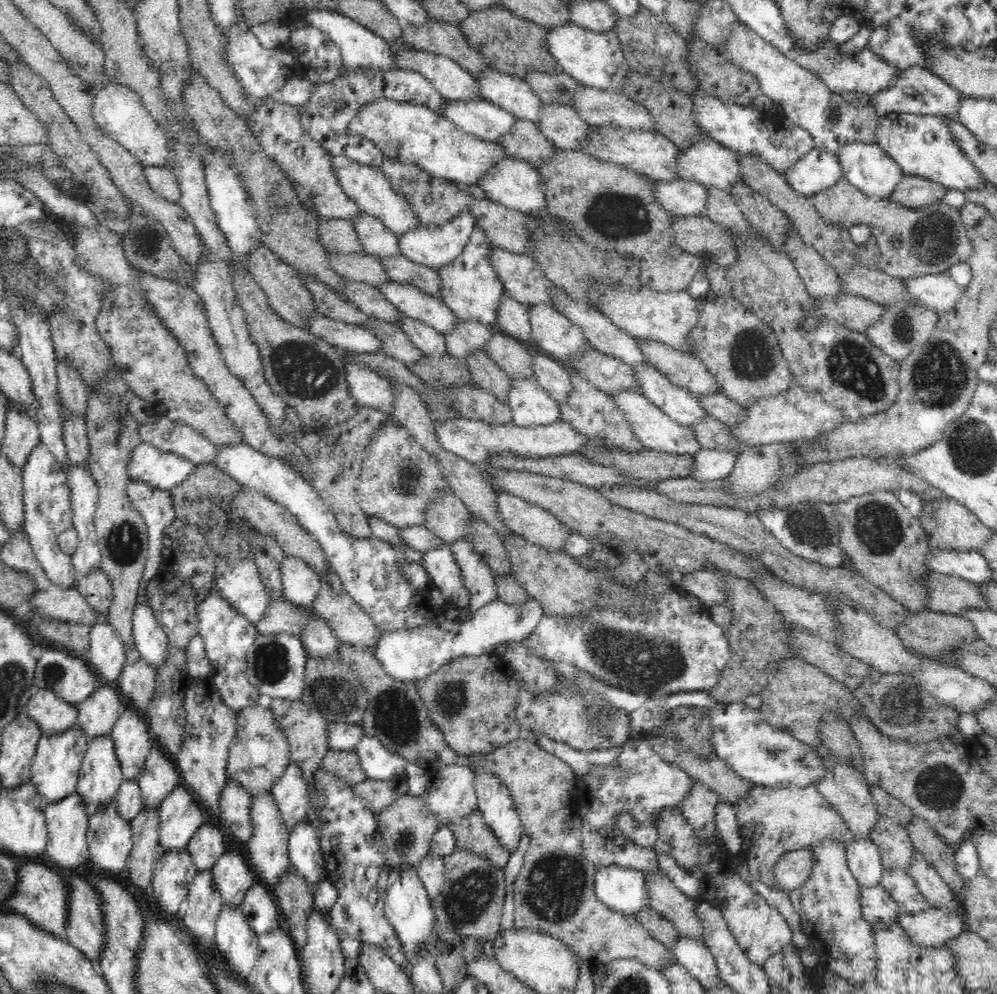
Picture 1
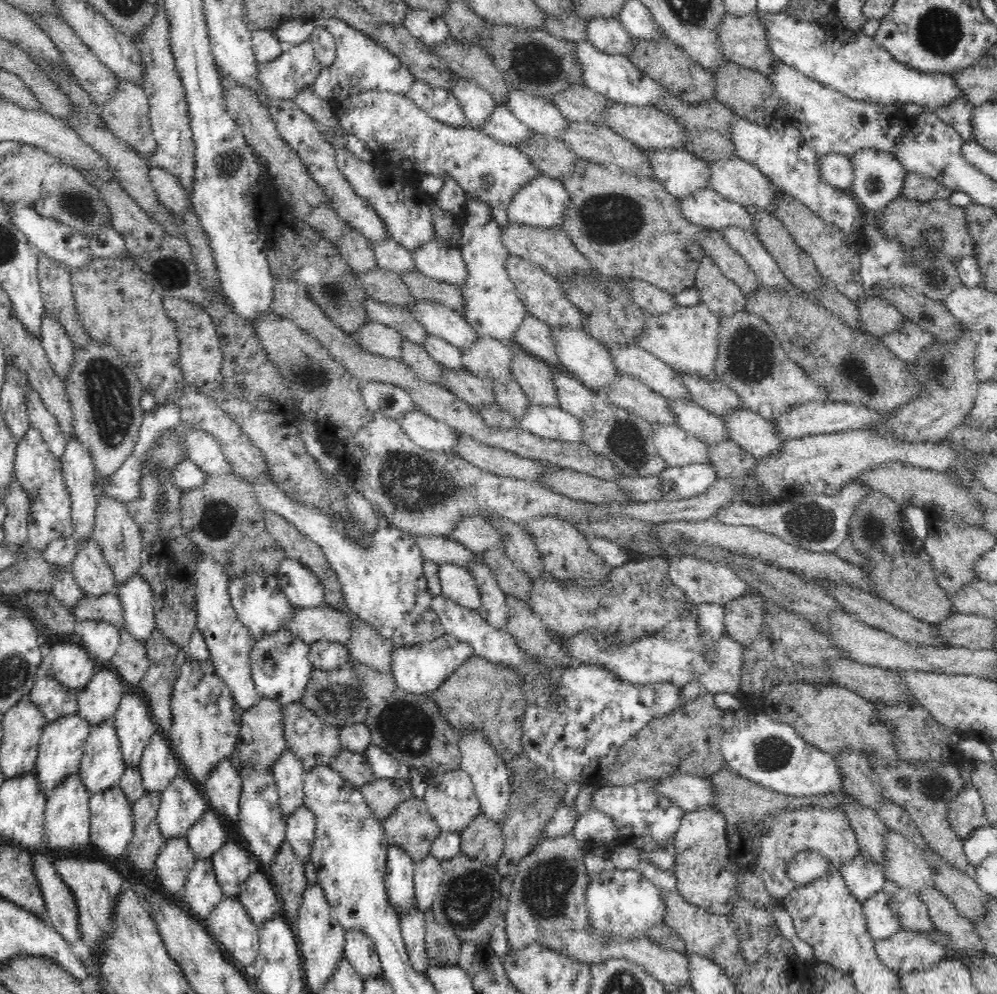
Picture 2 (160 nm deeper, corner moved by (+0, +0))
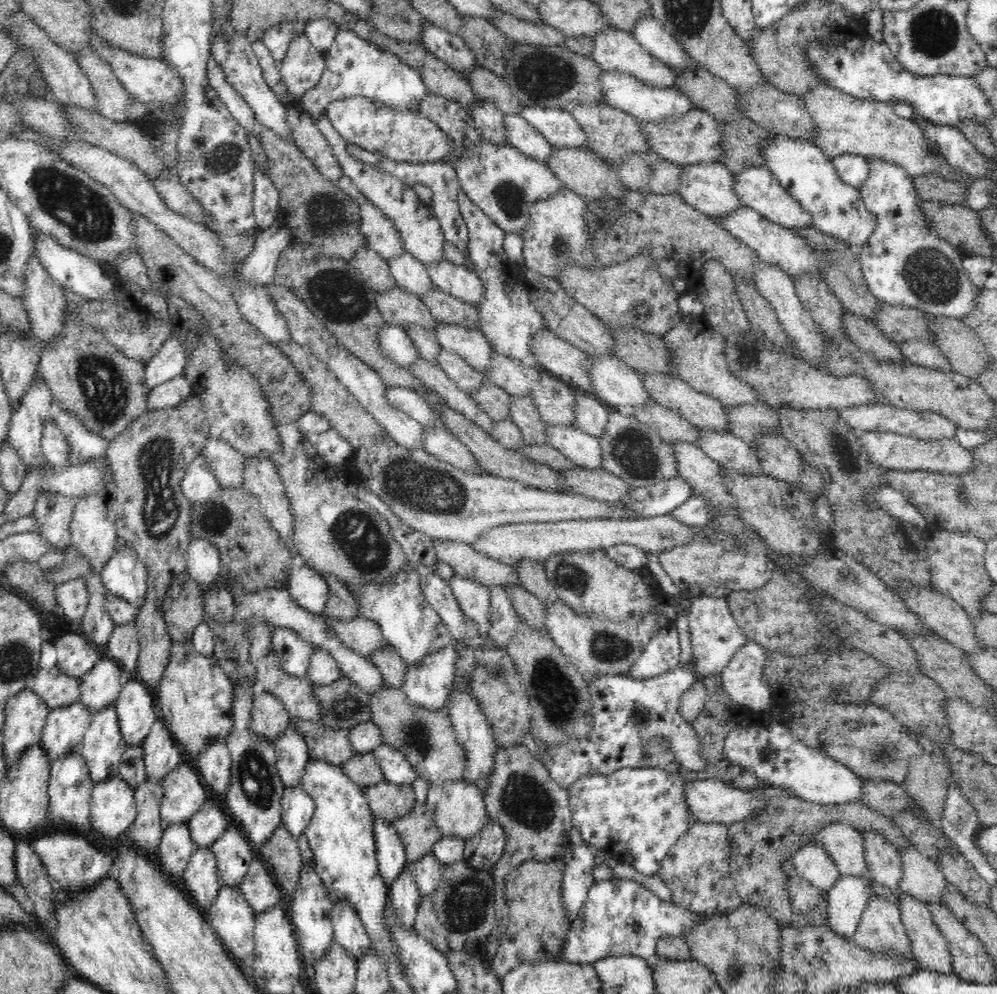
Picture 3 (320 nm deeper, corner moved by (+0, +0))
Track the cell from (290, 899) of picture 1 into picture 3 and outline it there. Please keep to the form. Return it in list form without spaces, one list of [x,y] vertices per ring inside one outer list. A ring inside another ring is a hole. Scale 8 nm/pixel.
[[[282,824],[259,846],[259,849],[264,864],[280,888],[282,904],[290,918],[289,906],[298,887],[300,869],[303,865],[298,839]]]

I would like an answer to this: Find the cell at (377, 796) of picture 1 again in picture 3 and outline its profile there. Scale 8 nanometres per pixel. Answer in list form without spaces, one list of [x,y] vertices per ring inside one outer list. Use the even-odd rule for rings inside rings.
[[[386,780],[365,788],[374,817],[392,823],[414,808],[415,792],[411,785],[395,785]]]

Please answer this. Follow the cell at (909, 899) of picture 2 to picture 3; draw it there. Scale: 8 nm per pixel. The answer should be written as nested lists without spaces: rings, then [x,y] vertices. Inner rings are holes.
[[[900,892],[901,919],[912,945],[917,968],[952,974],[953,964],[948,941],[934,922],[925,901]]]

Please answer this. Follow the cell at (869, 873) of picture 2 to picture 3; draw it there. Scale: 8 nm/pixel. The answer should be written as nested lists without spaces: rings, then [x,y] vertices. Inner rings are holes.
[[[842,875],[835,881],[834,887],[827,891],[827,926],[835,932],[836,936],[843,938],[846,942],[852,942],[864,909],[872,898],[870,883],[871,881],[866,875],[860,876],[860,878]]]

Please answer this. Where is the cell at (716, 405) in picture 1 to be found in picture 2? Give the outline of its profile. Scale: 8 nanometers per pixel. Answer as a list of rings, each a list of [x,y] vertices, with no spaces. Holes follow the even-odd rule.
[[[748,409],[735,411],[724,417],[728,436],[746,452],[762,462],[784,444],[773,421],[765,420],[760,414]]]

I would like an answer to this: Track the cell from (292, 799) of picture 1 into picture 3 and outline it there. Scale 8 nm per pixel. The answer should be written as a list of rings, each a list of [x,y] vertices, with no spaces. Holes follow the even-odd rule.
[[[290,723],[275,739],[277,769],[284,786],[300,785],[304,769],[311,760],[304,737]]]

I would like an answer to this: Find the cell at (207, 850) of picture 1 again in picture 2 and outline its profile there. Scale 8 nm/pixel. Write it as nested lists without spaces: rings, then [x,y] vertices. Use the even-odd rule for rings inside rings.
[[[207,810],[188,829],[186,837],[197,859],[211,858],[225,843],[224,824],[216,811]]]

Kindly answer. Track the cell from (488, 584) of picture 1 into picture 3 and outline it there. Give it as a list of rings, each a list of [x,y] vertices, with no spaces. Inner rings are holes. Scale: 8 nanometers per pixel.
[[[488,586],[488,589],[490,589],[489,636],[498,647],[506,648],[518,631],[520,617],[504,587]]]

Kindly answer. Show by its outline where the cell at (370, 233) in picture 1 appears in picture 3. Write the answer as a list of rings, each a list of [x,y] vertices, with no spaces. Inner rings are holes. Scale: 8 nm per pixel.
[[[404,252],[404,254],[398,255],[398,258],[392,259],[388,264],[390,273],[398,287],[419,297],[432,290],[434,286],[427,268],[417,258],[408,252]]]

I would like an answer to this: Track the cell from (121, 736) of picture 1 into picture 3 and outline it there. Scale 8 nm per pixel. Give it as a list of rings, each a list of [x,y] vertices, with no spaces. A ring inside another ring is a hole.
[[[127,676],[116,702],[120,730],[129,746],[142,746],[154,721],[159,717],[156,698],[144,683]]]

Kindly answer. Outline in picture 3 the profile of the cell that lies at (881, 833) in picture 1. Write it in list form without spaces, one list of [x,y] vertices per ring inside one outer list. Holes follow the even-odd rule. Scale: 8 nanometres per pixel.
[[[912,844],[899,852],[902,855],[904,874],[898,891],[927,904],[942,902],[948,882],[937,861],[931,855],[920,852]]]

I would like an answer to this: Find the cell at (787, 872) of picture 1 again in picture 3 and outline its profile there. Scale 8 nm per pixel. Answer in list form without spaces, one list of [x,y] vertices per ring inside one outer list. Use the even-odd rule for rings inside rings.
[[[808,842],[796,850],[790,859],[804,880],[821,892],[831,890],[842,876],[826,849],[818,843]]]

